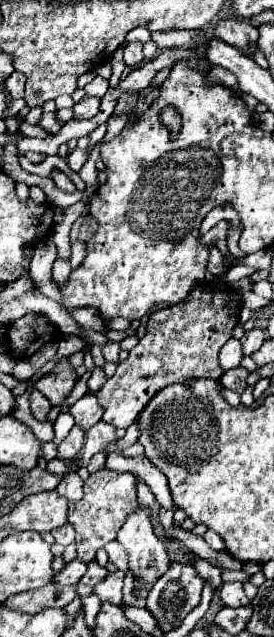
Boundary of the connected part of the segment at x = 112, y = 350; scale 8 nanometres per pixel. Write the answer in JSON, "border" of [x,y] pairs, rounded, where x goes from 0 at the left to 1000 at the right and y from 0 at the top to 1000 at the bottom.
{"border":[[[394,535],[394,538],[372,546],[372,554],[391,568],[434,570],[434,538]]]}

